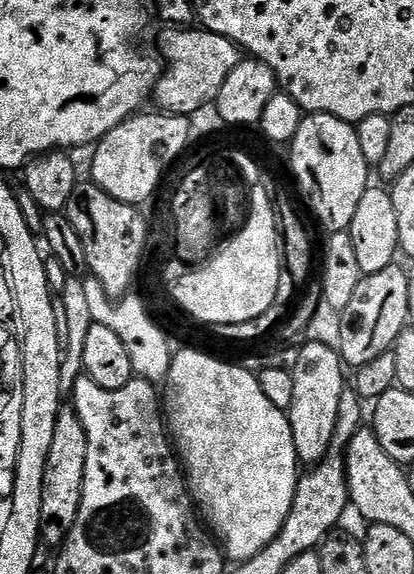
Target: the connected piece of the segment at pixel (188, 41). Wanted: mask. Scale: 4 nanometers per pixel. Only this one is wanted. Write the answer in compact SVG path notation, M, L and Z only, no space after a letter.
M167 27L162 31L164 32L163 38L160 39L159 45L163 48L161 57L165 62L165 68L163 76L155 85L153 101L159 104L156 106L162 112L172 115L195 115L202 105L210 106L218 97L221 83L225 83L225 79L229 79L229 71L233 71L233 67L237 67L237 63L241 59L241 50L229 39L216 33L210 33L208 29L202 27Z

